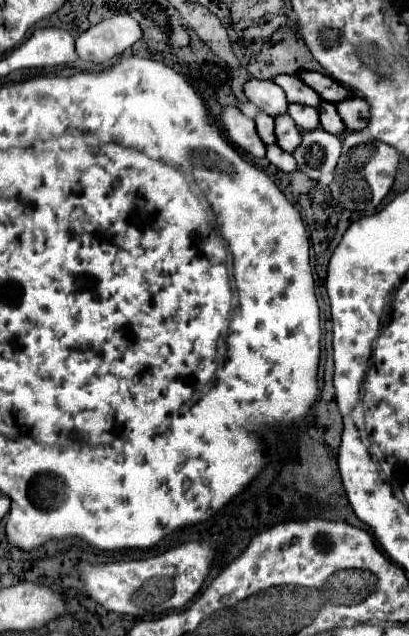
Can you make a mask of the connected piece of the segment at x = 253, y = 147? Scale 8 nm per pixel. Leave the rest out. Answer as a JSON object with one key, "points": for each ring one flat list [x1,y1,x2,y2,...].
{"points":[[225,106,221,110,219,116,223,128,227,128,227,138,237,144,239,148,243,148,245,152,263,158,265,156,265,144,263,140,259,140,259,134,255,130,255,122,251,118,247,118,245,114,241,114,241,110,237,106]]}

